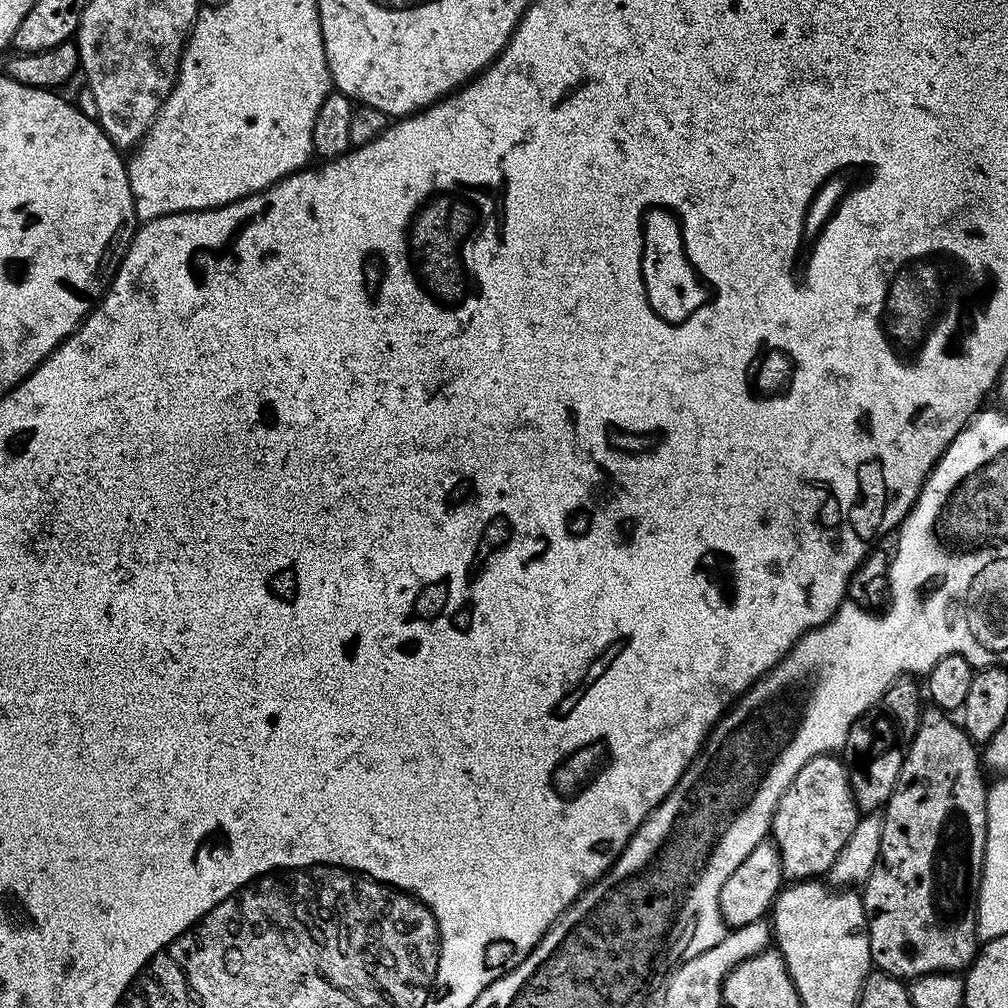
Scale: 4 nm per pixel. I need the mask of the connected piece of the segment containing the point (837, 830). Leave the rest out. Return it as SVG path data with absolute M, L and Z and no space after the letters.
M825 754L810 758L794 782L782 794L778 806L772 810L770 840L780 852L780 861L785 877L799 882L820 878L831 873L834 858L842 854L854 826L862 815L856 806L856 799L848 781L849 769L843 759L836 754Z

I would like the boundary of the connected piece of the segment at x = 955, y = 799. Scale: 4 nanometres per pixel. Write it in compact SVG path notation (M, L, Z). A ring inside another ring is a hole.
M931 706L925 707L920 714L920 725L912 740L907 741L902 770L898 774L898 782L894 786L892 796L882 809L882 846L880 857L868 880L862 884L864 913L868 919L868 937L870 938L870 954L873 965L887 976L895 976L897 980L911 982L921 976L937 974L960 974L972 967L978 951L977 902L979 900L980 882L984 871L985 846L988 837L988 784L982 776L982 756L977 745L966 735L949 715Z

